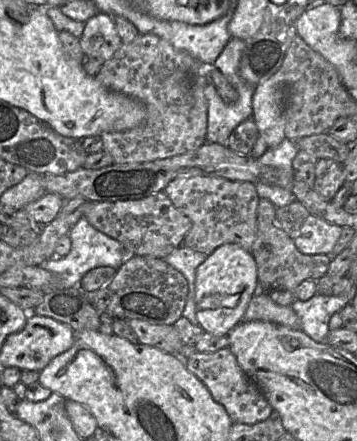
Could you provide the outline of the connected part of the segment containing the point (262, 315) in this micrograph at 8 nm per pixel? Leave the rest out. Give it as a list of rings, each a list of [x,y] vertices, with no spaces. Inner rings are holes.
[[[267,292],[262,295],[253,295],[242,322],[264,321],[282,325],[288,328],[300,329],[300,321],[291,306],[282,306],[275,303]]]

